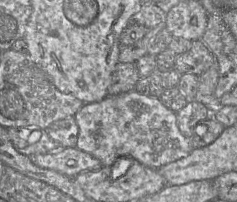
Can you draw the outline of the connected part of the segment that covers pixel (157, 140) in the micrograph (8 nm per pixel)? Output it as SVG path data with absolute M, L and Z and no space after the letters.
M134 91L107 96L100 102L84 104L74 116L79 128L76 147L97 158L102 166L111 166L122 157L131 157L144 166L159 169L188 156L194 149L191 139L185 137L177 125L177 113L165 107L160 99Z

